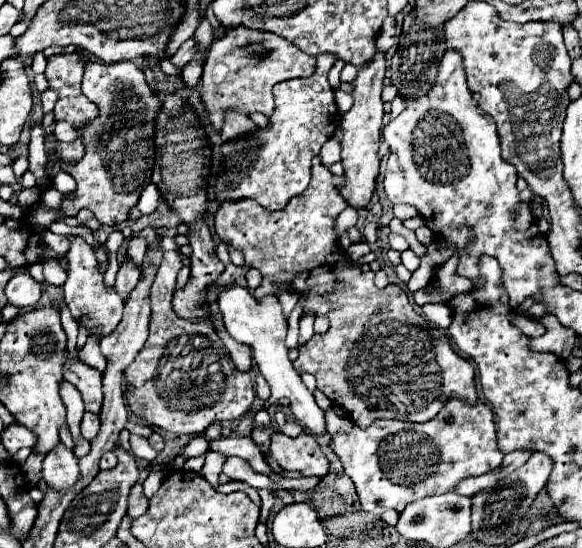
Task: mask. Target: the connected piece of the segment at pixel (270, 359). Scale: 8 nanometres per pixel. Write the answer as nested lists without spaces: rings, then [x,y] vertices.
[[[231,284],[231,286],[225,286],[219,294],[219,310],[223,314],[225,330],[231,334],[231,338],[235,338],[237,342],[249,344],[253,348],[253,358],[259,366],[259,372],[267,378],[267,382],[271,386],[271,402],[273,402],[273,398],[279,398],[279,396],[289,398],[289,402],[291,402],[289,408],[295,414],[295,418],[301,422],[301,426],[311,430],[315,436],[325,434],[323,410],[315,404],[313,394],[305,388],[305,384],[301,382],[299,374],[295,372],[295,368],[287,356],[287,348],[285,348],[287,316],[283,314],[283,308],[281,308],[278,298],[270,294],[257,300],[257,298],[253,298],[253,294],[247,288]]]

